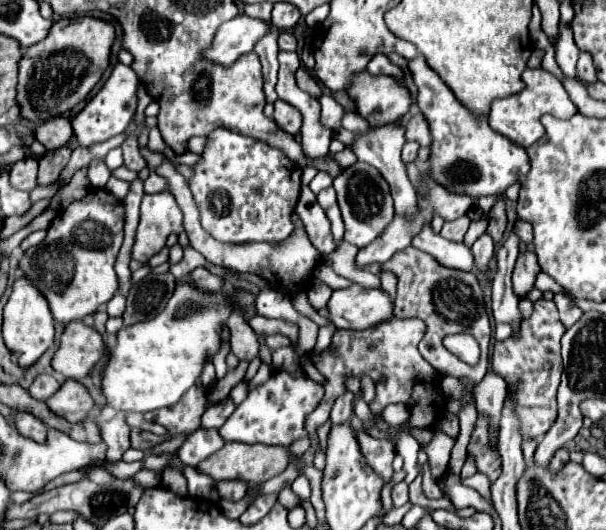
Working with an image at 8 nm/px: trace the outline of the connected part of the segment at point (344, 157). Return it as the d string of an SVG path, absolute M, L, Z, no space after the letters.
M345 147L341 153L331 153L331 157L335 157L343 167L349 167L349 165L357 163L357 157L355 157L355 153L349 147Z

